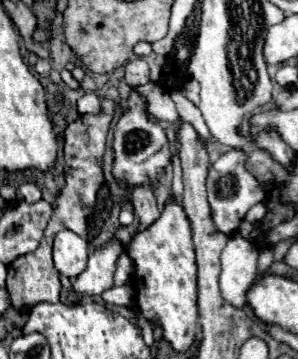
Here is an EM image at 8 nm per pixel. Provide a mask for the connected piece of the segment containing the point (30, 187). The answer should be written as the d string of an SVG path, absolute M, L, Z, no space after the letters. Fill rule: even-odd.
M24 183L16 191L16 199L26 201L26 203L36 203L36 201L40 201L40 197L42 197L42 191L38 189L36 183Z

